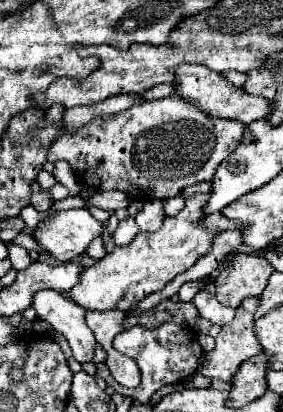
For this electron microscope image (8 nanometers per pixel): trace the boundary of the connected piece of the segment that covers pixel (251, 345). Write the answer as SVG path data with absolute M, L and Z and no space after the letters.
M246 298L242 306L236 308L234 322L222 326L220 334L216 336L216 348L206 352L204 358L200 358L200 368L198 372L208 376L208 378L220 378L220 380L232 380L234 374L238 372L238 366L246 362L248 358L256 356L262 352L262 346L258 346L258 338L254 334L254 314L258 308L258 298Z

